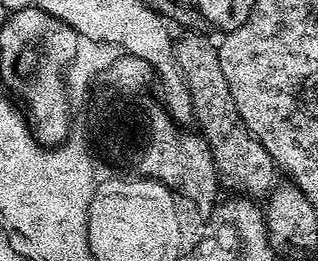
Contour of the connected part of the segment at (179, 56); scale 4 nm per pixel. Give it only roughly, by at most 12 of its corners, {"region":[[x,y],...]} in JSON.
{"region":[[192,31],[173,60],[229,189],[264,198],[273,157],[241,122],[217,45]]}

